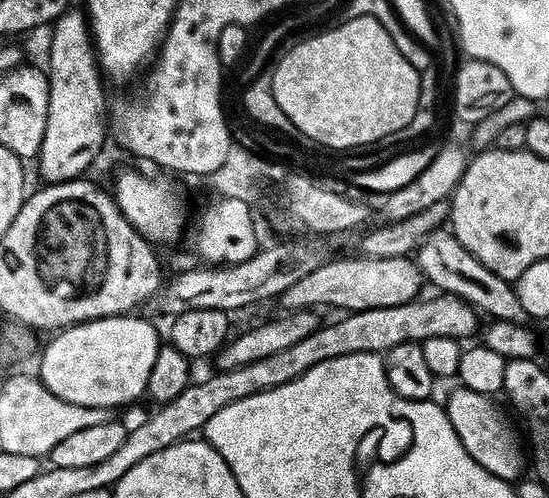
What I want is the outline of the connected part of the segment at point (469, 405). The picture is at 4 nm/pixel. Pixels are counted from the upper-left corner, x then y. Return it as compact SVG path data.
M456 388L445 401L445 409L449 424L453 424L453 432L457 432L459 443L465 444L465 452L469 452L469 456L473 456L473 460L481 464L483 470L493 472L494 478L515 482L523 476L525 448L520 431L511 427L510 420L503 415L502 408L495 401L490 394Z

